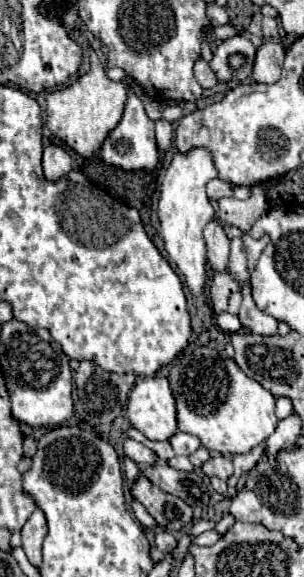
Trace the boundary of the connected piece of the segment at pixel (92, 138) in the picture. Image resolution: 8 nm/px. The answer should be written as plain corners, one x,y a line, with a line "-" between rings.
93,58
91,70
81,76
75,84
65,90
47,94
47,128
53,136
63,140
83,158
93,158
99,154
105,138
115,130
121,120
123,106
127,100
125,82
113,82
107,78
103,64

